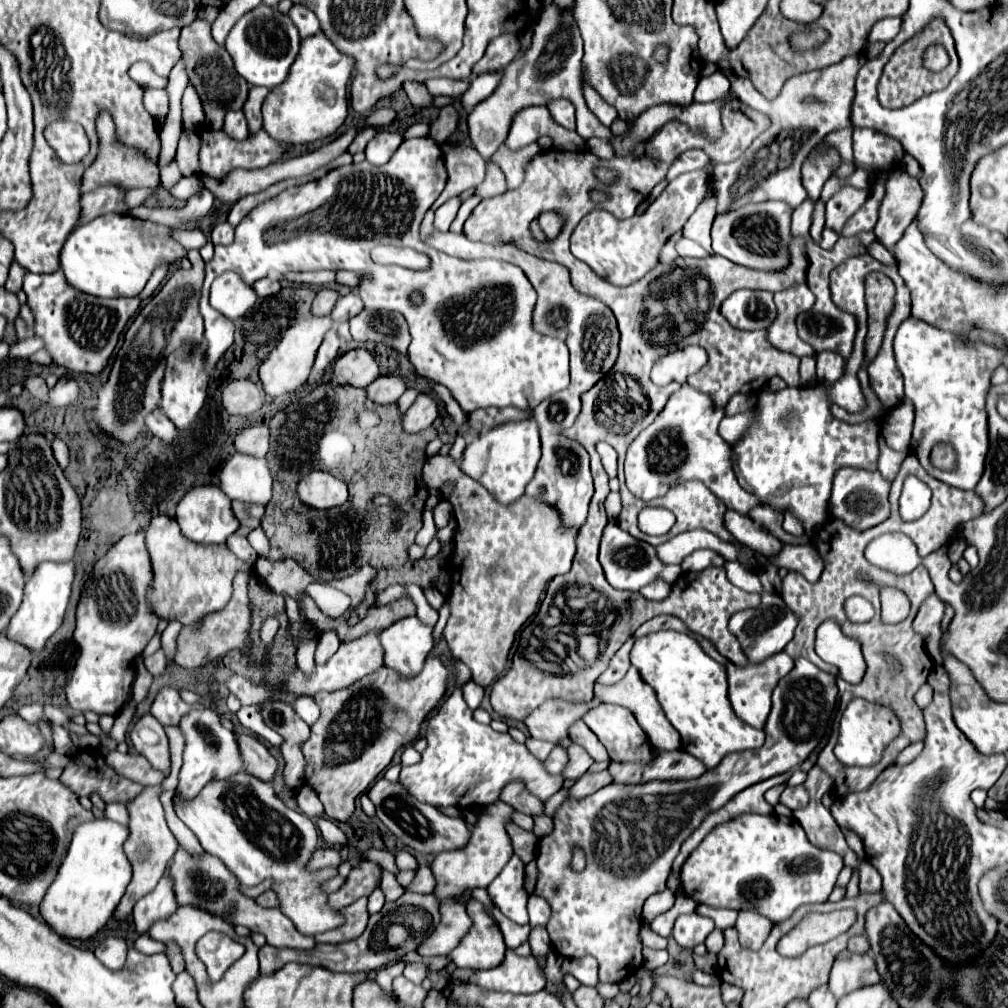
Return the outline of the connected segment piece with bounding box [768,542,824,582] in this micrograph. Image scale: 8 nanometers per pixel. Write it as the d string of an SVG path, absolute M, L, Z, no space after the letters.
M814 542L808 544L784 544L782 552L776 556L776 560L768 560L776 564L778 568L788 568L790 572L800 572L808 582L814 582L820 578L820 572L824 570L824 562L814 546Z

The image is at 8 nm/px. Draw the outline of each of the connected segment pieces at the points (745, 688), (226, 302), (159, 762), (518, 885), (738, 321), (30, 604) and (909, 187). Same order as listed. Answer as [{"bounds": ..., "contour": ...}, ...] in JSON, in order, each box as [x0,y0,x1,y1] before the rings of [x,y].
[{"bounds":[726,652,794,728],"contour":[[[778,652],[776,656],[770,656],[768,660],[760,664],[748,664],[748,666],[728,664],[726,668],[728,668],[728,682],[730,682],[728,694],[730,694],[730,702],[736,716],[754,728],[762,728],[770,712],[772,690],[776,688],[778,680],[784,678],[794,668],[794,660],[786,652]]]},{"bounds":[210,272,256,320],"contour":[[[224,272],[212,282],[210,304],[230,320],[244,316],[254,302],[256,302],[254,288],[244,284],[244,280],[236,276],[236,272]]]},{"bounds":[130,714,170,776],"contour":[[[144,714],[134,728],[130,730],[130,740],[138,754],[142,754],[154,770],[160,770],[164,776],[170,774],[170,750],[168,738],[164,734],[162,724],[152,718],[152,714]]]},{"bounds":[488,854,528,924],"contour":[[[516,854],[508,860],[498,878],[488,886],[488,892],[504,916],[518,924],[528,924],[528,892],[524,888],[524,862]]]},{"bounds":[722,290,776,330],"contour":[[[736,290],[722,304],[722,316],[740,330],[764,330],[776,318],[770,292]]]},{"bounds":[6,562,74,652],"contour":[[[42,562],[34,574],[28,578],[24,586],[24,600],[18,612],[12,616],[6,636],[10,640],[16,640],[18,644],[24,644],[30,648],[30,652],[38,652],[44,648],[46,640],[60,628],[64,620],[64,612],[70,600],[70,586],[74,580],[74,562]]]},{"bounds":[874,168,922,250],"contour":[[[896,168],[888,174],[886,194],[880,202],[880,216],[874,228],[876,238],[892,250],[922,204],[922,188],[916,178]]]}]

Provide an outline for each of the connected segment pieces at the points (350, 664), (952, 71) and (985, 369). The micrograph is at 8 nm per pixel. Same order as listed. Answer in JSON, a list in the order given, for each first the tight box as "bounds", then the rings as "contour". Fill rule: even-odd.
[{"bounds":[286,632,384,696],"contour":[[[370,632],[368,636],[362,636],[358,640],[352,640],[352,642],[344,642],[340,644],[338,652],[322,666],[316,666],[316,672],[310,676],[310,680],[300,672],[292,672],[286,682],[288,682],[288,688],[290,692],[294,694],[300,694],[300,696],[314,696],[318,690],[340,690],[340,688],[348,688],[352,686],[356,680],[360,680],[362,676],[366,674],[372,674],[376,672],[380,666],[382,666],[382,658],[384,658],[384,650],[380,646],[380,640],[378,640],[378,632]]]},{"bounds":[877,18,959,108],"contour":[[[940,18],[930,20],[924,28],[923,33],[918,32],[916,36],[912,36],[912,40],[904,42],[900,48],[896,48],[896,52],[892,54],[892,58],[884,66],[877,87],[878,100],[882,106],[886,108],[904,108],[904,106],[916,102],[918,98],[922,98],[924,94],[930,94],[930,92],[936,92],[936,90],[946,88],[948,82],[956,76],[959,69],[959,58],[950,30]],[[930,44],[942,44],[946,48],[950,58],[950,64],[948,64],[946,70],[942,70],[942,72],[930,72],[930,70],[926,70],[922,66],[922,52]]]},{"bounds":[894,318,1004,490],"contour":[[[906,318],[894,338],[894,354],[896,354],[896,364],[898,370],[904,376],[904,390],[906,398],[916,406],[916,420],[914,420],[914,432],[912,432],[912,442],[910,448],[914,450],[914,456],[920,460],[924,470],[954,488],[962,490],[974,490],[978,480],[982,478],[984,472],[984,460],[988,452],[988,416],[984,412],[986,404],[986,394],[990,390],[990,376],[992,372],[1000,366],[1000,360],[1004,360],[1004,344],[996,340],[996,336],[980,330],[968,332],[968,336],[956,336],[944,330],[938,330],[936,326],[928,326],[920,318]],[[936,442],[950,442],[958,454],[958,466],[956,470],[942,472],[930,464],[930,450]]]}]

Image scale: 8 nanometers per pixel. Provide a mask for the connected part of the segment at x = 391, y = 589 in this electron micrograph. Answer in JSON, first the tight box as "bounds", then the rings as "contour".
{"bounds":[378,584,408,604],"contour":[[[402,584],[388,586],[384,592],[380,592],[380,596],[378,596],[378,604],[392,604],[392,600],[398,600],[398,598],[408,598],[406,588],[404,588]]]}

